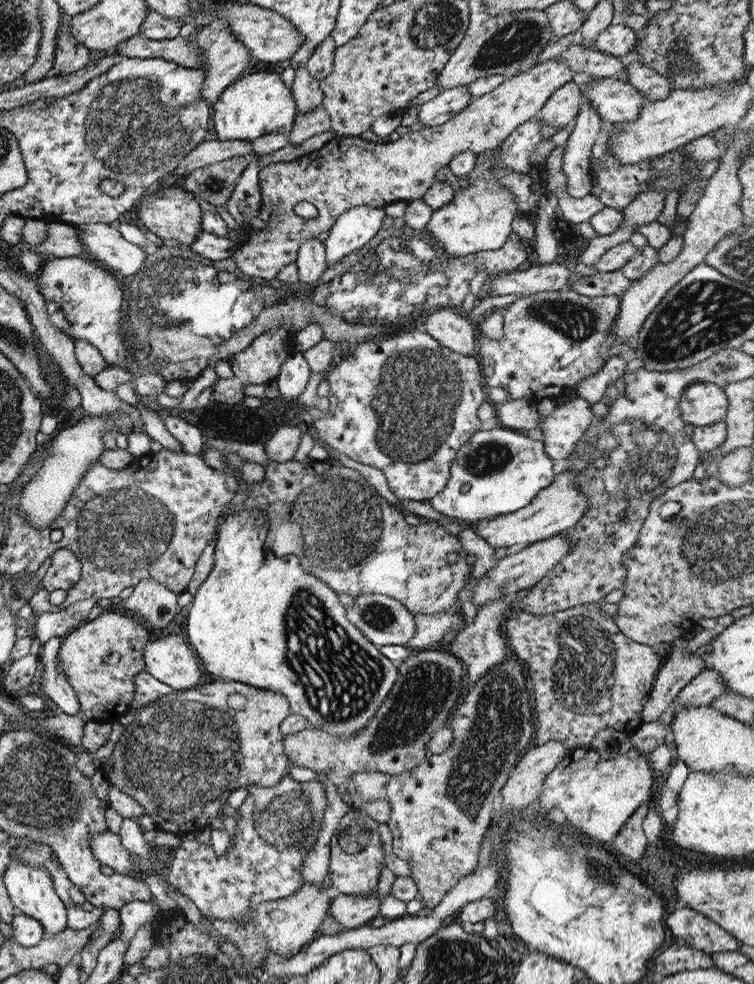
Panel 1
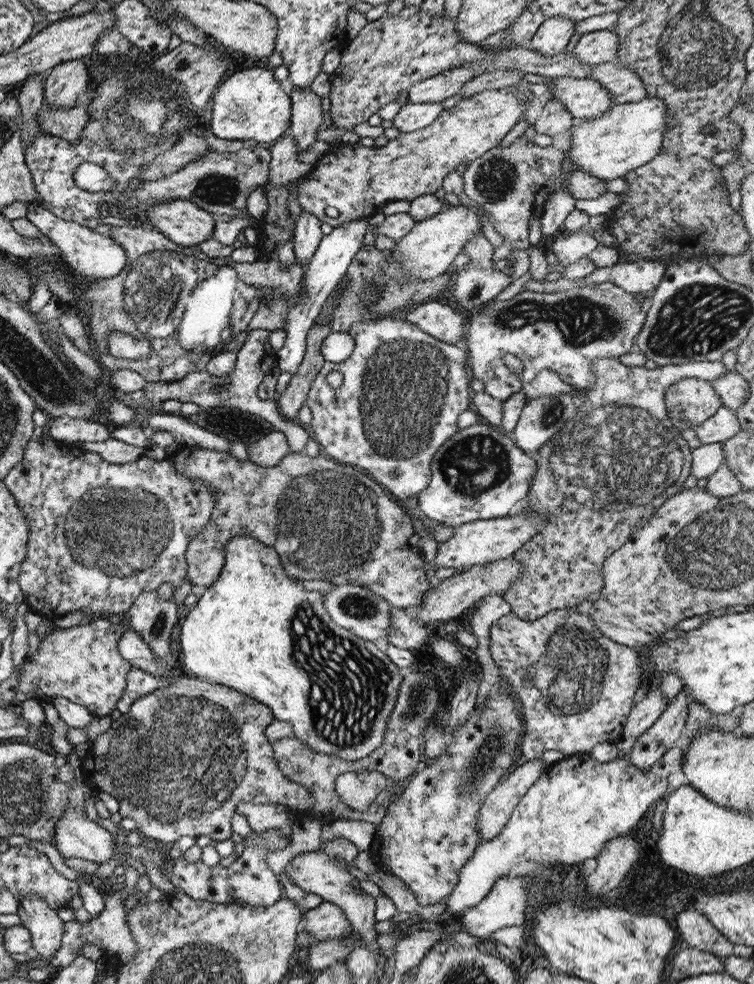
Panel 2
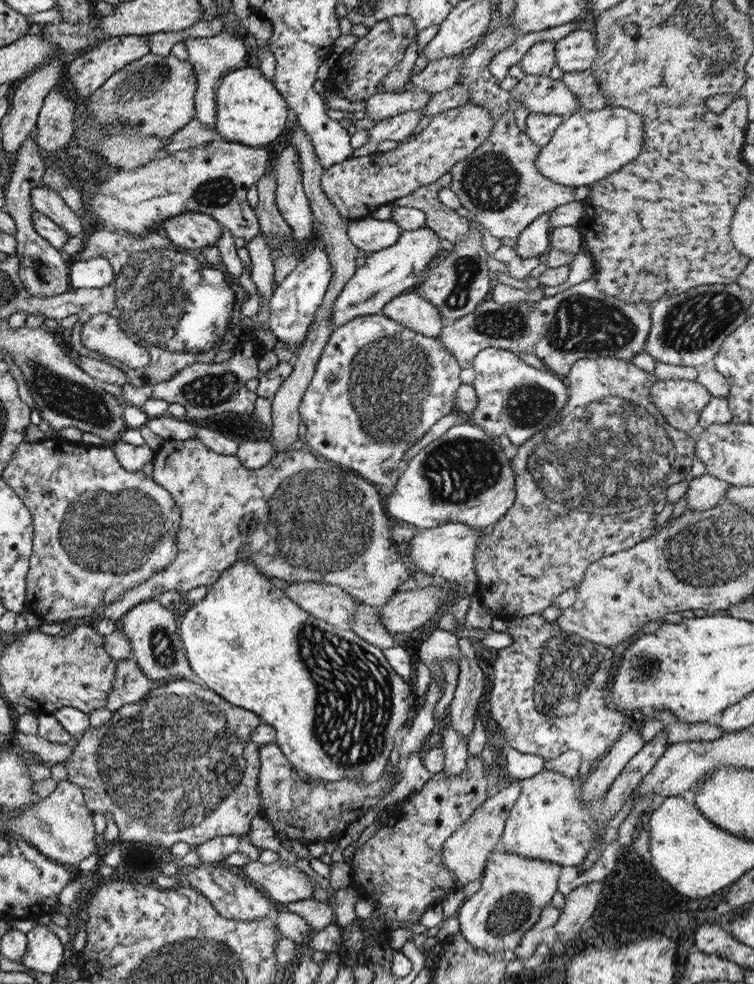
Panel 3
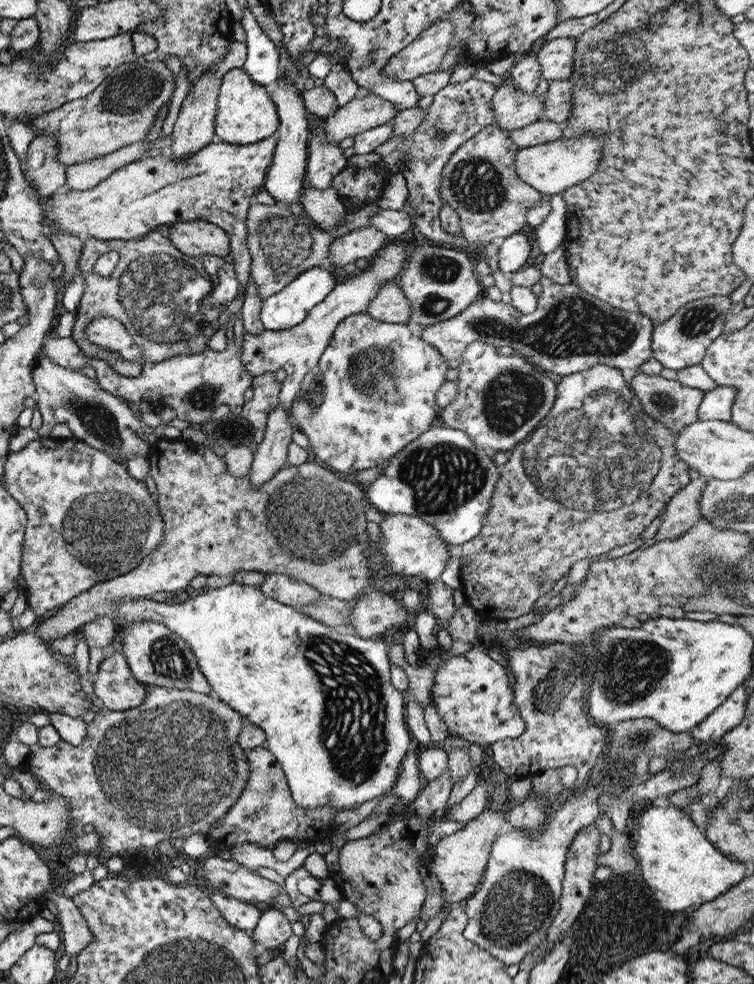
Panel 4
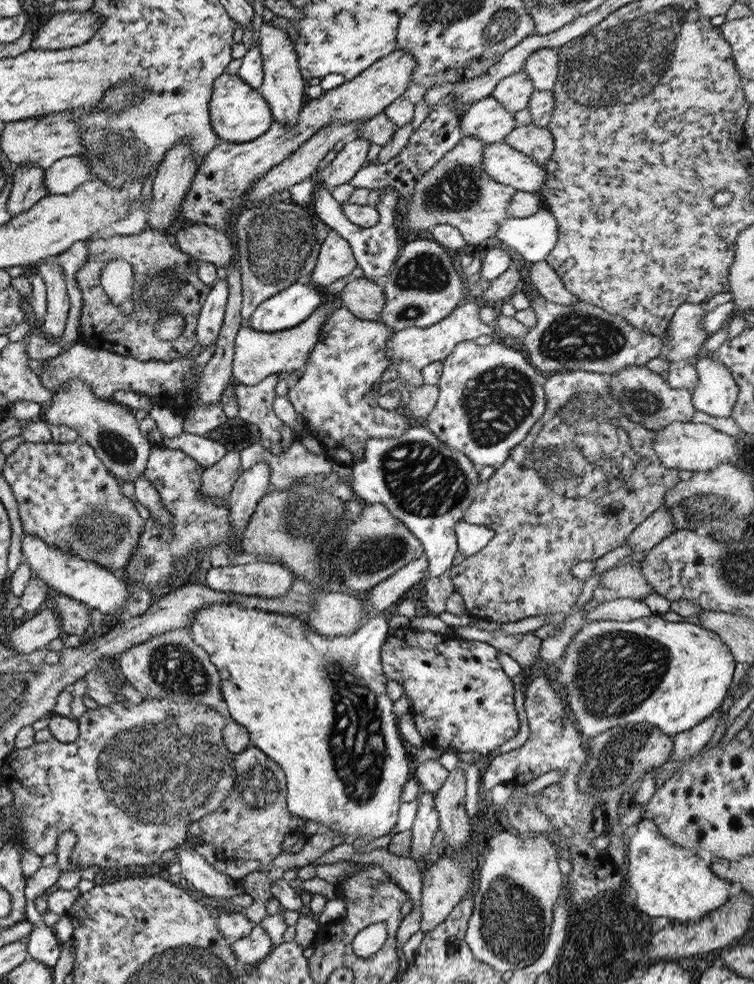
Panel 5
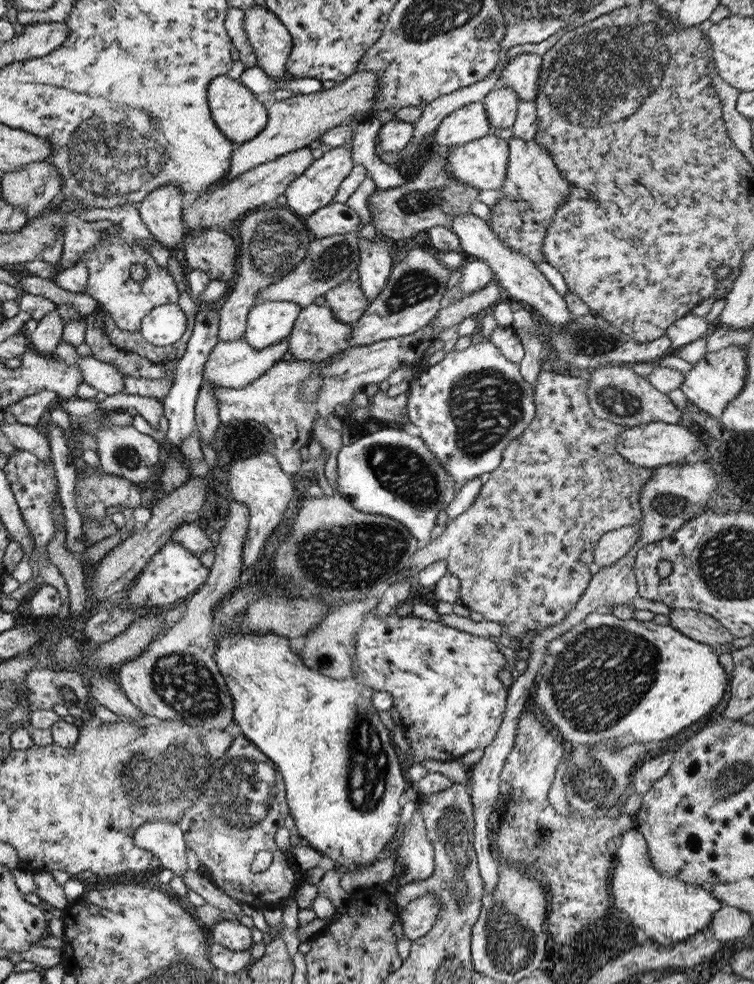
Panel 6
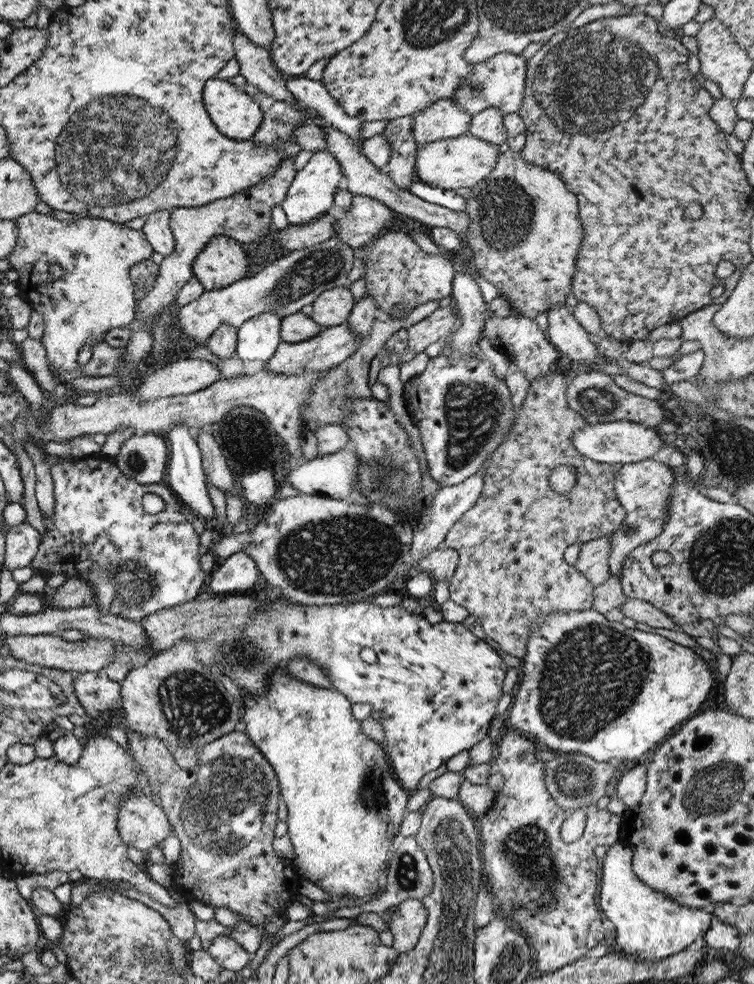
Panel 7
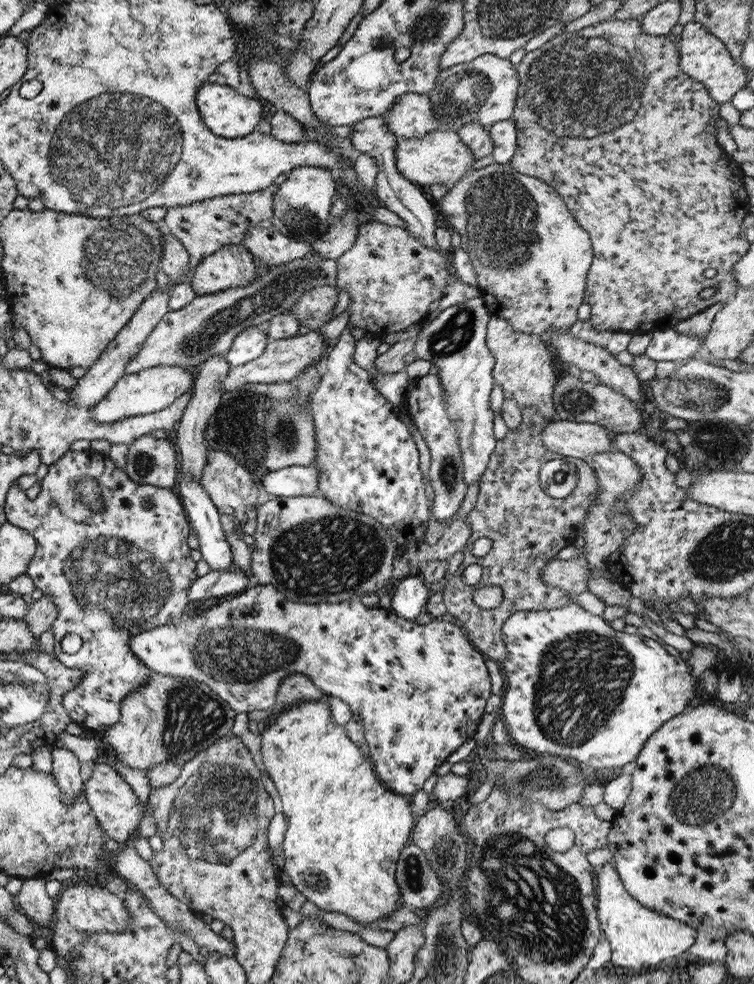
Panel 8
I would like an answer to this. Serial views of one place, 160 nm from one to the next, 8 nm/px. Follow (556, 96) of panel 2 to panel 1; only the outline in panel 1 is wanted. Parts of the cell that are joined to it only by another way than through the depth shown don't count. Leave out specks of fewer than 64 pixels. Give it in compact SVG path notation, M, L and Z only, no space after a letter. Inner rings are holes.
M614 78L593 79L587 84L580 86L582 100L589 102L589 106L597 112L597 118L610 123L631 122L639 117L641 107L646 104L643 94L639 94L634 86L628 85L625 81Z

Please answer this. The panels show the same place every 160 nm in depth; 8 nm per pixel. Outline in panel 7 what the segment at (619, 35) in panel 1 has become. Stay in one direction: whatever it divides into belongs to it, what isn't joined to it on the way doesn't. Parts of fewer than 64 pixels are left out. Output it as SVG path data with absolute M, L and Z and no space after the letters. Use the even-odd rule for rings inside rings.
M500 53L491 58L471 64L471 71L459 83L459 89L451 95L451 102L472 116L487 108L495 108L505 116L517 113L523 99L525 86L525 62L521 55Z

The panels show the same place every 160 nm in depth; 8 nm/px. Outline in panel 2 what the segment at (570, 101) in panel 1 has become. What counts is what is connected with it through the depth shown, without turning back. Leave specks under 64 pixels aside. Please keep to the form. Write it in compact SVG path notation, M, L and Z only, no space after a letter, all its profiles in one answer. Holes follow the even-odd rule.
M549 100L543 106L539 116L535 118L534 131L547 136L557 136L561 132L569 130L573 125L573 118L557 100Z

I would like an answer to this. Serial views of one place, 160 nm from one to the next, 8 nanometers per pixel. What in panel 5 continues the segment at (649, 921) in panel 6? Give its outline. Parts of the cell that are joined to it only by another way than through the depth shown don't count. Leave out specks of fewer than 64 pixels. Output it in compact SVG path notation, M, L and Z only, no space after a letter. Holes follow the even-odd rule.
M641 818L626 836L625 843L623 882L635 895L635 904L639 910L643 910L647 916L665 916L671 925L690 923L711 913L728 900L730 882L713 874L695 851L668 841L649 819Z

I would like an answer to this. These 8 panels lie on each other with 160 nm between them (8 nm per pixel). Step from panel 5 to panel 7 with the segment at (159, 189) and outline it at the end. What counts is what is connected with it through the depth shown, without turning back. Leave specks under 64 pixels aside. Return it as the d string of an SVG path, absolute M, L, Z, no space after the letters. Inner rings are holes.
M161 209L146 214L143 217L144 224L140 229L152 246L152 250L163 257L173 250L175 243L168 225L170 211L169 209Z

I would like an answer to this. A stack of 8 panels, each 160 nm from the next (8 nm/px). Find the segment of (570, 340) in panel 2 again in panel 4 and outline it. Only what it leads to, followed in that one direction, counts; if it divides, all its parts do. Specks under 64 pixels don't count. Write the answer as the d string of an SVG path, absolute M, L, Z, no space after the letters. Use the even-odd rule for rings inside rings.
M542 277L542 291L536 298L533 324L523 328L523 314L509 304L493 302L484 294L470 306L446 321L417 329L421 340L437 349L447 368L458 368L464 348L472 342L483 342L495 348L512 347L515 354L527 359L540 370L557 378L604 364L620 371L638 368L652 357L650 340L653 326L649 317L608 305L596 296L584 293L576 284L555 284Z

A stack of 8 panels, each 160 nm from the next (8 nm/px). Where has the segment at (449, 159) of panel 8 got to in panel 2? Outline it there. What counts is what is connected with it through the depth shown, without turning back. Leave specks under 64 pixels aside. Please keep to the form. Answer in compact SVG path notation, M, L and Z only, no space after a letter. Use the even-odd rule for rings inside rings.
M659 98L614 105L599 117L574 121L569 129L568 149L561 154L570 160L571 171L581 170L583 174L603 181L621 178L659 152L666 131L665 118L671 119L671 116Z

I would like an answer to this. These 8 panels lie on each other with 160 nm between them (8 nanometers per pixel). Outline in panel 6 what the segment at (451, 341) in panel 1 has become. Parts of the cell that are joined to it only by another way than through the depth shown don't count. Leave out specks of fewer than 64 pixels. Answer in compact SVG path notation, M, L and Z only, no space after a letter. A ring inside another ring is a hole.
M345 281L328 290L323 305L331 310L335 320L351 325L368 306L368 300L357 282Z

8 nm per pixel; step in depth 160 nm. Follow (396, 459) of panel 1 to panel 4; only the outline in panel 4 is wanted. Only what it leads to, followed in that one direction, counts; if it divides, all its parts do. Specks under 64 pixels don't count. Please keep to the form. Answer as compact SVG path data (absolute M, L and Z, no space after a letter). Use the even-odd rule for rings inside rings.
M365 313L341 319L291 406L291 415L310 443L311 458L339 475L382 464L437 422L435 393L446 381L446 369L439 351L421 340L410 324L381 322Z

